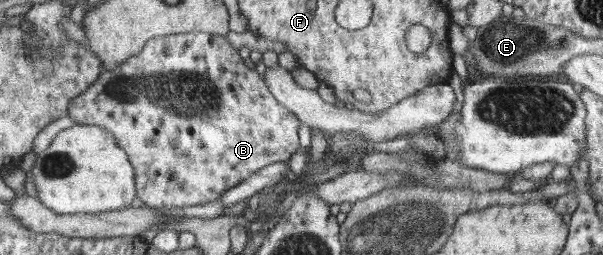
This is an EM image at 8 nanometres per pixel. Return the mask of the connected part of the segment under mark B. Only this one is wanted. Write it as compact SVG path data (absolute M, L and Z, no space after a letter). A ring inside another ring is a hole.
M186 32L180 35L154 38L138 56L126 60L120 68L110 71L104 70L98 83L102 83L102 86L100 86L102 90L98 86L92 86L84 95L72 100L70 115L76 121L76 124L98 125L106 128L106 130L110 130L110 132L114 132L114 136L117 137L122 148L125 148L126 152L129 153L130 160L133 161L134 166L137 168L138 196L146 206L154 207L155 209L188 208L188 206L200 206L200 204L216 202L216 200L222 201L222 196L228 190L236 188L238 184L242 184L244 180L255 176L267 166L274 165L280 161L289 161L301 147L300 128L302 128L302 124L304 123L302 119L292 109L280 104L276 100L276 96L270 92L270 88L268 88L266 80L262 78L262 74L258 70L253 69L248 62L242 60L240 52L237 52L236 48L232 46L231 41L224 35ZM194 96L202 98L202 104L204 104L202 110L198 110L198 112L194 110L194 106L186 108L188 102L190 104L196 102Z

